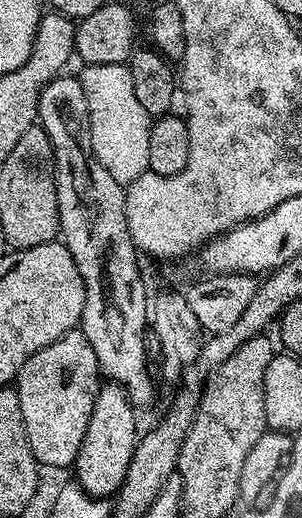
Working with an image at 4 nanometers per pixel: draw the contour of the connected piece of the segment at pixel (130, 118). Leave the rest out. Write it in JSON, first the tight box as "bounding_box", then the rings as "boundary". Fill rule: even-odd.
{"bounding_box":[78,64,153,186],"boundary":[[[89,64],[78,73],[85,102],[89,106],[91,153],[124,186],[149,169],[149,130],[153,119],[141,107],[133,90],[133,74],[127,64]]]}

